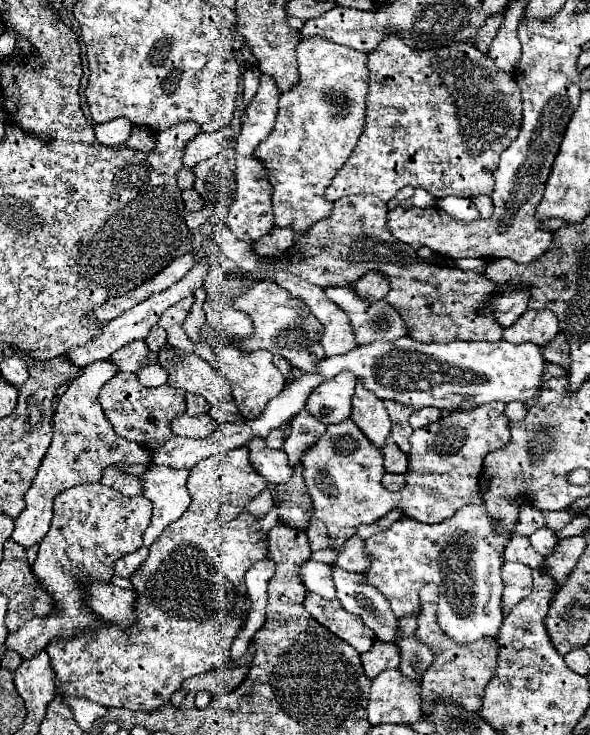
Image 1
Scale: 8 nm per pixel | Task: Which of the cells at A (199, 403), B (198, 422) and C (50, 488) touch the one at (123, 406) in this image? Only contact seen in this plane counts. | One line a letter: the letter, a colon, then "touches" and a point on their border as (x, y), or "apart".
A: touches (185, 402)
B: touches (170, 424)
C: touches (110, 421)

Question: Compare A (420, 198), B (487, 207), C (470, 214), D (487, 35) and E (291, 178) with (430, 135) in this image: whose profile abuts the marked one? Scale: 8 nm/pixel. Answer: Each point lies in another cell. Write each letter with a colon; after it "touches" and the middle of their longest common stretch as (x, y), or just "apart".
A: touches (428, 191)
B: touches (481, 194)
C: touches (456, 196)
D: touches (478, 48)
E: touches (360, 133)

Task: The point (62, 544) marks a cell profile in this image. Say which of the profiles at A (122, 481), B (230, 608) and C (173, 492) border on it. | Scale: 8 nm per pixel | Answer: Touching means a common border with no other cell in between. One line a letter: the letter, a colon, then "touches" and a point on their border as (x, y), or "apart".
A: touches (118, 491)
B: touches (72, 635)
C: touches (150, 517)

